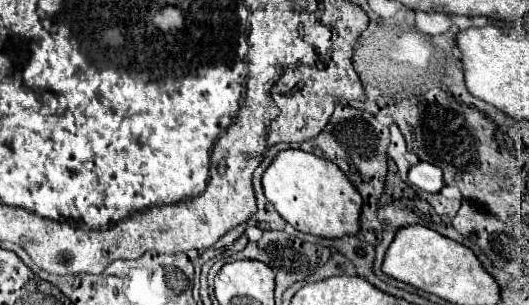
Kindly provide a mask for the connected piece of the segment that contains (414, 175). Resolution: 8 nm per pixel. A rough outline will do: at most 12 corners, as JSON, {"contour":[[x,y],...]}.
{"contour":[[429,162],[409,168],[409,182],[435,194],[443,172]]}

